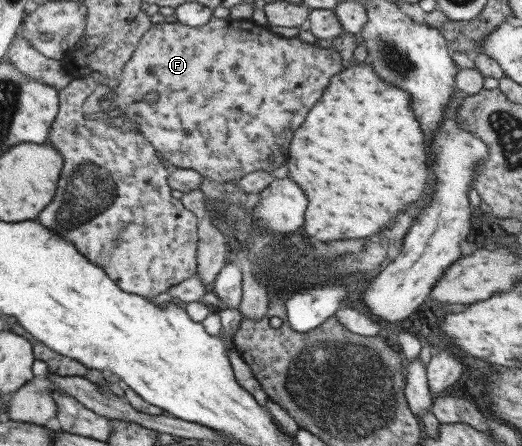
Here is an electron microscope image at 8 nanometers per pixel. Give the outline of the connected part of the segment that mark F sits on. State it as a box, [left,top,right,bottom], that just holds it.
[96,16,341,183]

